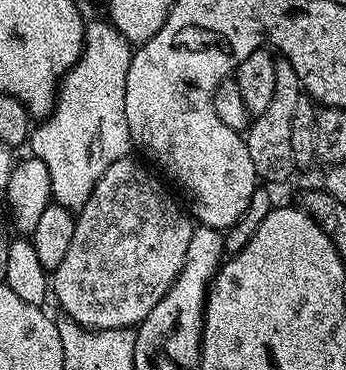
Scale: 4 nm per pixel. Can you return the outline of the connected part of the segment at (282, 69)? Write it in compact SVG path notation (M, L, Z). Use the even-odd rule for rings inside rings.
M276 59L275 73L277 83L276 89L273 90L273 99L269 101L269 110L265 110L265 114L254 117L245 132L245 137L247 136L245 151L253 160L255 173L260 181L271 186L289 179L291 171L296 171L292 145L293 113L297 111L297 102L305 95L303 81L299 79L297 70L293 70L288 60Z

